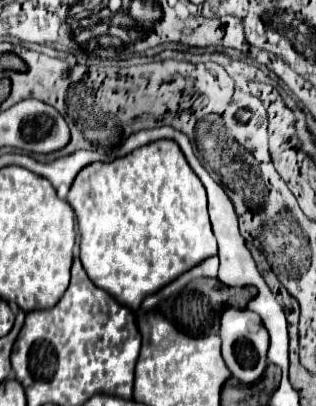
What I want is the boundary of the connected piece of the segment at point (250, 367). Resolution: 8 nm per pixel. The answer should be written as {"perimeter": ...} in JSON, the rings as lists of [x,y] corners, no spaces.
{"perimeter":[[[226,307],[220,319],[220,339],[222,339],[222,357],[230,373],[242,383],[254,383],[266,369],[266,355],[270,345],[270,335],[262,319],[256,317],[254,311]]]}

